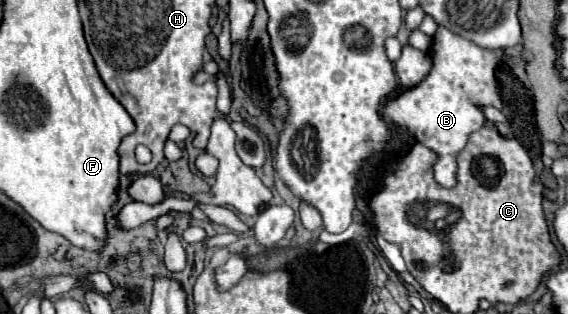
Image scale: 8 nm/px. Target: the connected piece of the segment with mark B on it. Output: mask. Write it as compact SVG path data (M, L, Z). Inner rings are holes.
M439 28L433 38L433 46L429 56L433 58L433 68L427 78L401 92L397 98L387 102L385 114L393 120L397 128L409 130L419 144L427 144L433 152L439 154L435 162L435 180L451 188L455 186L455 156L467 144L467 136L485 124L485 116L479 110L483 104L491 104L501 108L501 96L495 80L495 66L503 60L503 52L487 52L471 40L465 40L459 34L453 34L447 28Z

